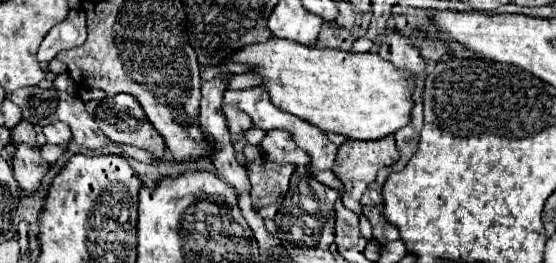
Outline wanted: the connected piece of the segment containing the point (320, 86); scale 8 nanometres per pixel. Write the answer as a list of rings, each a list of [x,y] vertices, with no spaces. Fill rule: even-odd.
[[[272,37],[262,45],[248,45],[242,53],[234,53],[230,61],[252,65],[266,79],[264,87],[278,109],[316,125],[324,133],[376,141],[394,135],[412,117],[414,75],[374,51],[346,53],[338,49],[316,49]]]

